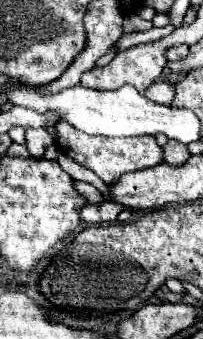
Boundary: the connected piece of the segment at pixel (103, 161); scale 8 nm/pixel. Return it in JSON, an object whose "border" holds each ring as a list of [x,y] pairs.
{"border":[[[64,121],[56,123],[56,131],[58,131],[60,151],[66,155],[72,155],[72,159],[76,163],[92,169],[108,185],[116,183],[122,173],[140,171],[140,169],[148,169],[148,167],[162,163],[162,147],[150,135],[132,137],[132,139],[128,139],[128,137],[118,137],[118,139],[98,137],[98,135],[86,135],[84,131],[76,131],[76,127],[72,127],[70,123],[64,123]]]}

